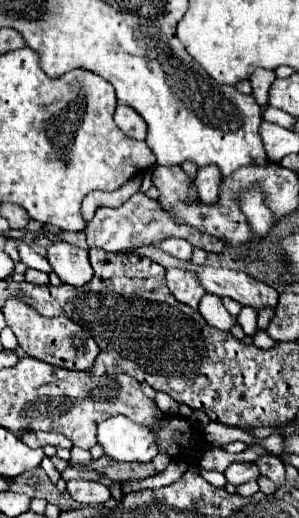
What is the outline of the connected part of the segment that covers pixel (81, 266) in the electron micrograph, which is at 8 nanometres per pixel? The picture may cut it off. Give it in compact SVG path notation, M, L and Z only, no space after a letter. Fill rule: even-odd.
M52 243L48 249L48 261L54 267L54 273L72 287L84 287L94 271L88 261L88 251L74 247L70 243Z

